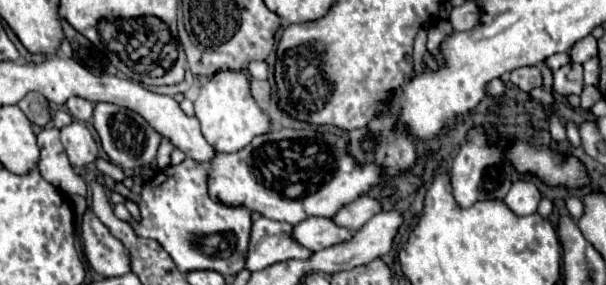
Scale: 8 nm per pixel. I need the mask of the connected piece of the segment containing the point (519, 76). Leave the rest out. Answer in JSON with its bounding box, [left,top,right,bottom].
[510,66,542,92]

